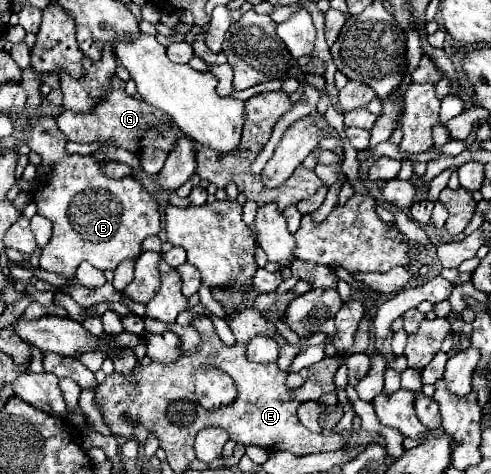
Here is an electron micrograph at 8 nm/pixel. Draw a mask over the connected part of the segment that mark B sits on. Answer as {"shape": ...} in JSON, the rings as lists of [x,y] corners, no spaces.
{"shape":[[[24,117],[20,121],[20,127],[24,131],[22,143],[26,143],[32,151],[36,151],[42,157],[38,169],[44,169],[44,177],[40,179],[38,187],[32,191],[32,201],[38,207],[38,215],[46,217],[54,227],[50,241],[42,249],[40,267],[46,271],[60,273],[66,279],[72,279],[76,267],[82,261],[90,261],[94,267],[106,271],[106,269],[116,269],[124,259],[136,259],[140,255],[142,241],[150,235],[158,235],[160,231],[158,203],[150,197],[150,193],[134,177],[122,177],[122,179],[106,177],[102,171],[104,163],[94,159],[94,155],[66,153],[64,149],[66,137],[58,131],[58,125],[52,117]]]}

